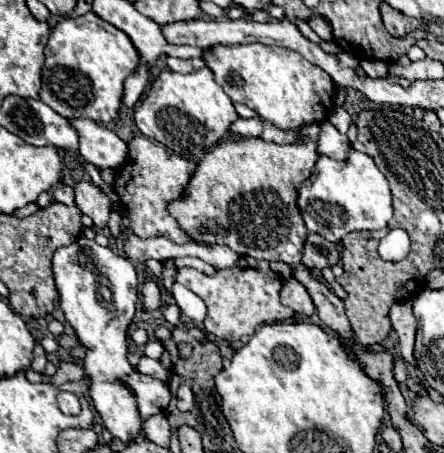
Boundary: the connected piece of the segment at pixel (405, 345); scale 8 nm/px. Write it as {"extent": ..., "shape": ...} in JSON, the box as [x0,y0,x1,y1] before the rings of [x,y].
{"extent":[390,299,416,365],"shape":[[[404,299],[398,301],[390,307],[390,321],[394,331],[398,333],[398,345],[400,345],[400,355],[406,359],[410,365],[414,365],[414,335],[416,335],[416,319],[412,315],[412,301]]]}

